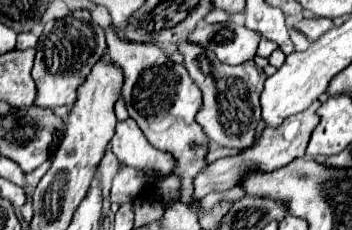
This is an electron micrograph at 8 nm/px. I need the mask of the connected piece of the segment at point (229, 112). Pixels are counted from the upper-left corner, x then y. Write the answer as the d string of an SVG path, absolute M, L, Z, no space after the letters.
M180 43L178 51L184 55L184 67L188 69L190 77L202 89L204 109L200 109L196 121L206 137L220 147L250 147L260 123L260 93L266 81L264 71L254 61L248 61L244 65L224 65L214 53L208 53L198 45Z

